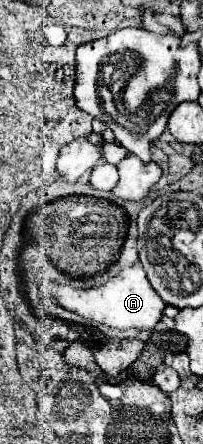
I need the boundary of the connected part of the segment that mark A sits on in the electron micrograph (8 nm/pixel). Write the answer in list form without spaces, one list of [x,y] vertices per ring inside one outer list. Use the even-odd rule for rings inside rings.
[[[126,267],[122,269],[116,277],[108,279],[104,285],[98,287],[86,287],[86,289],[76,289],[68,283],[56,283],[50,279],[44,279],[42,271],[38,271],[40,279],[40,289],[48,289],[50,295],[56,299],[56,303],[72,311],[84,319],[90,319],[94,323],[102,323],[110,329],[154,329],[154,325],[160,321],[162,311],[164,311],[164,301],[160,301],[160,295],[152,289],[152,285],[146,279],[146,273],[142,267]]]

